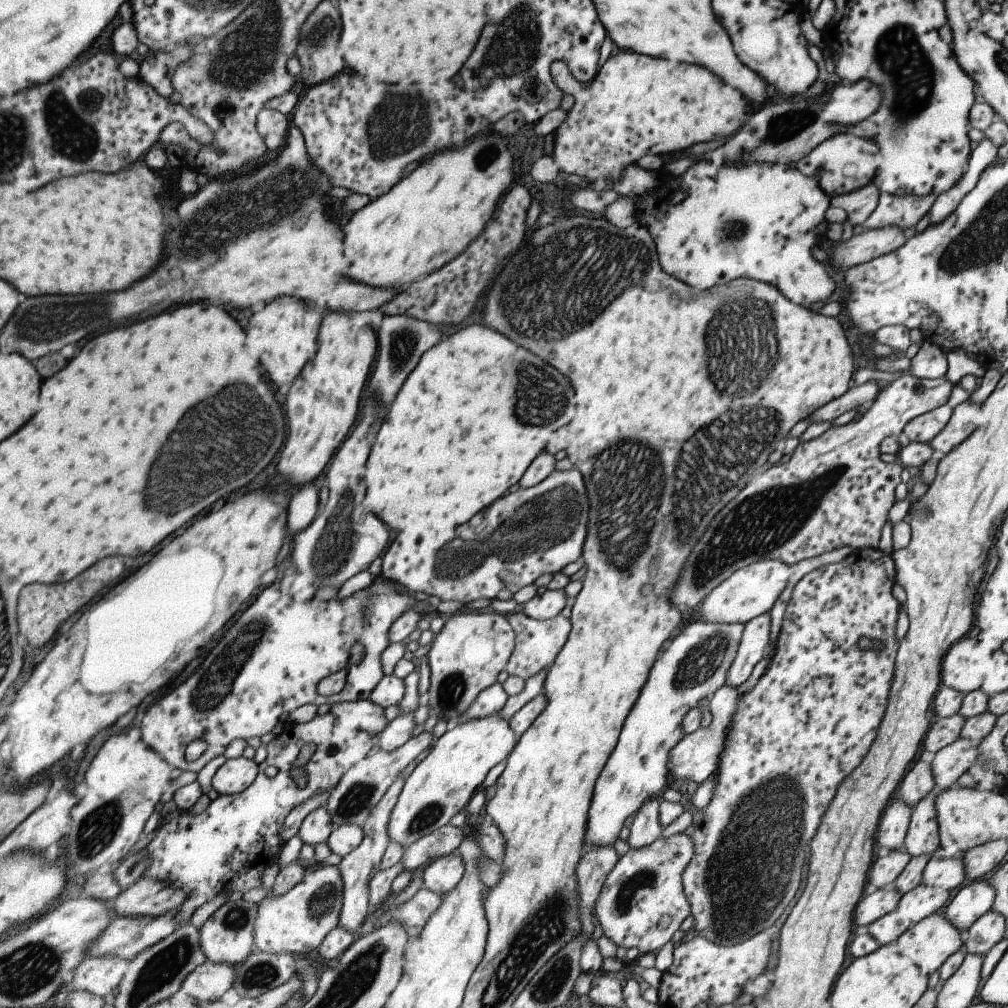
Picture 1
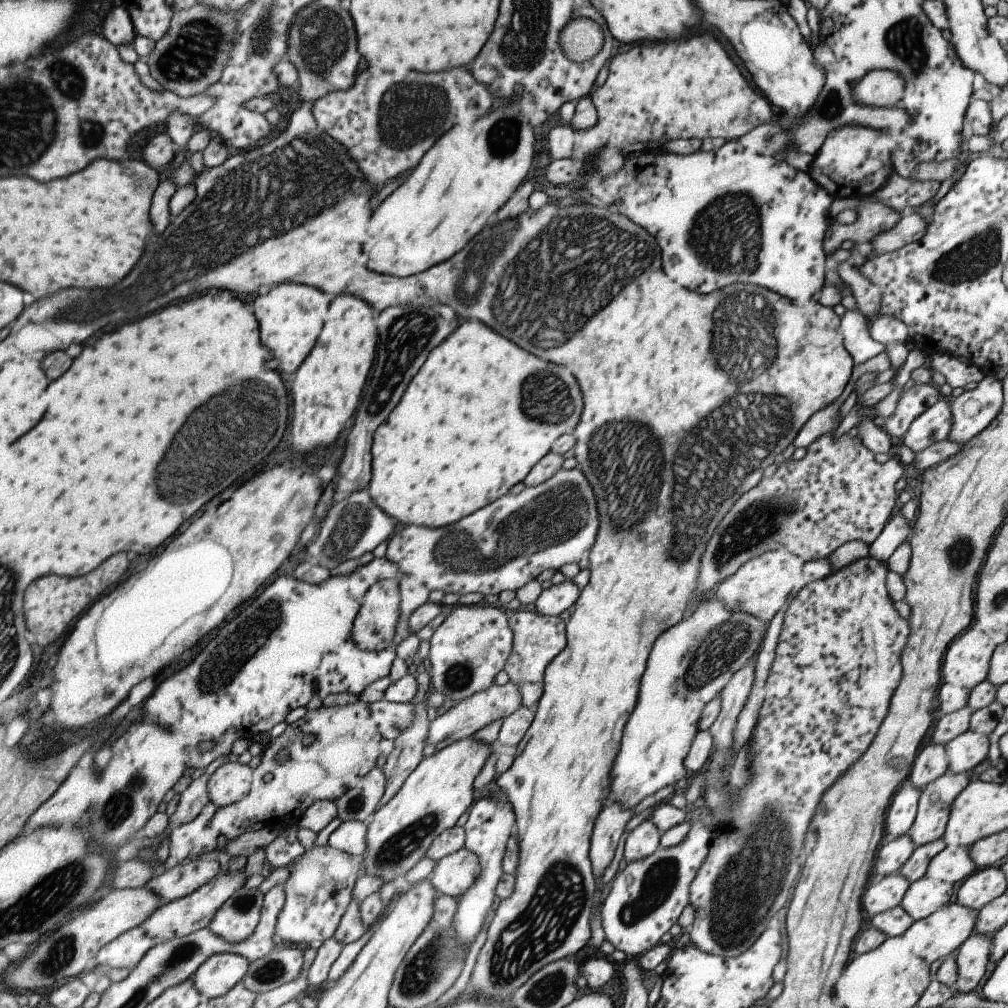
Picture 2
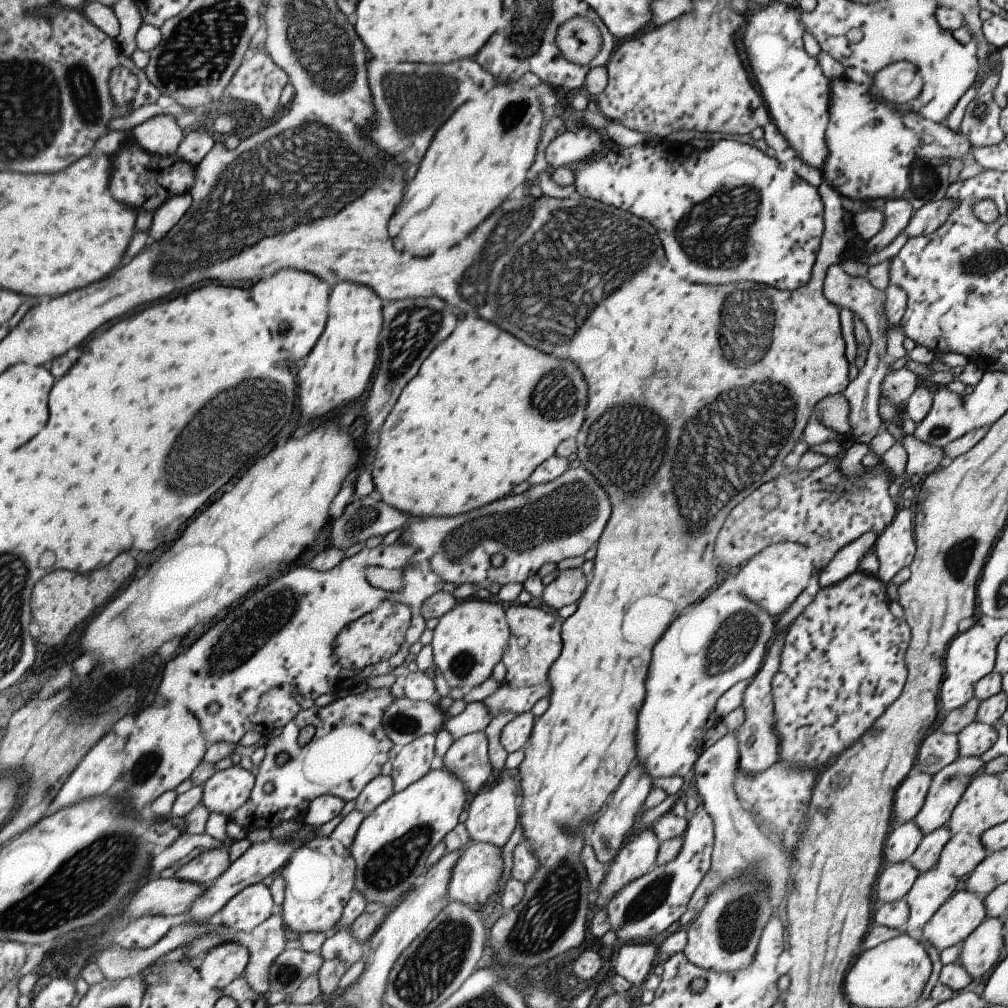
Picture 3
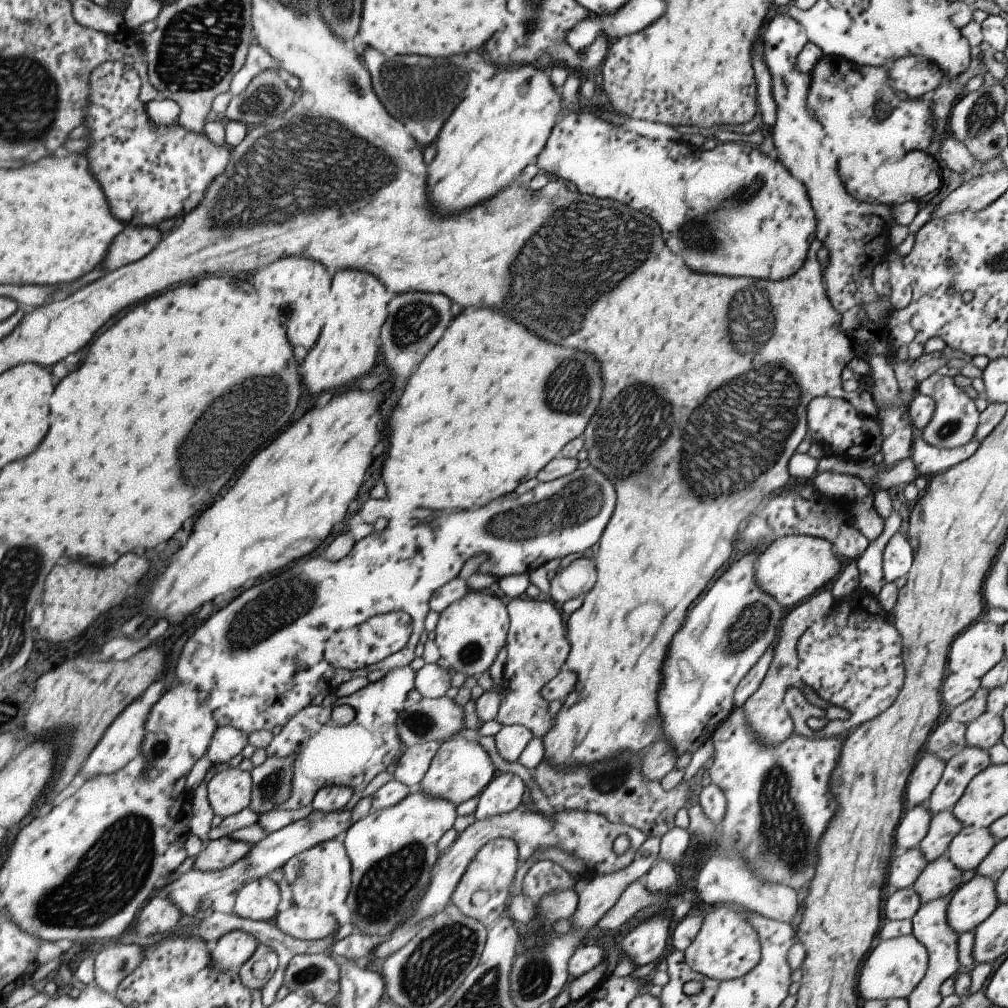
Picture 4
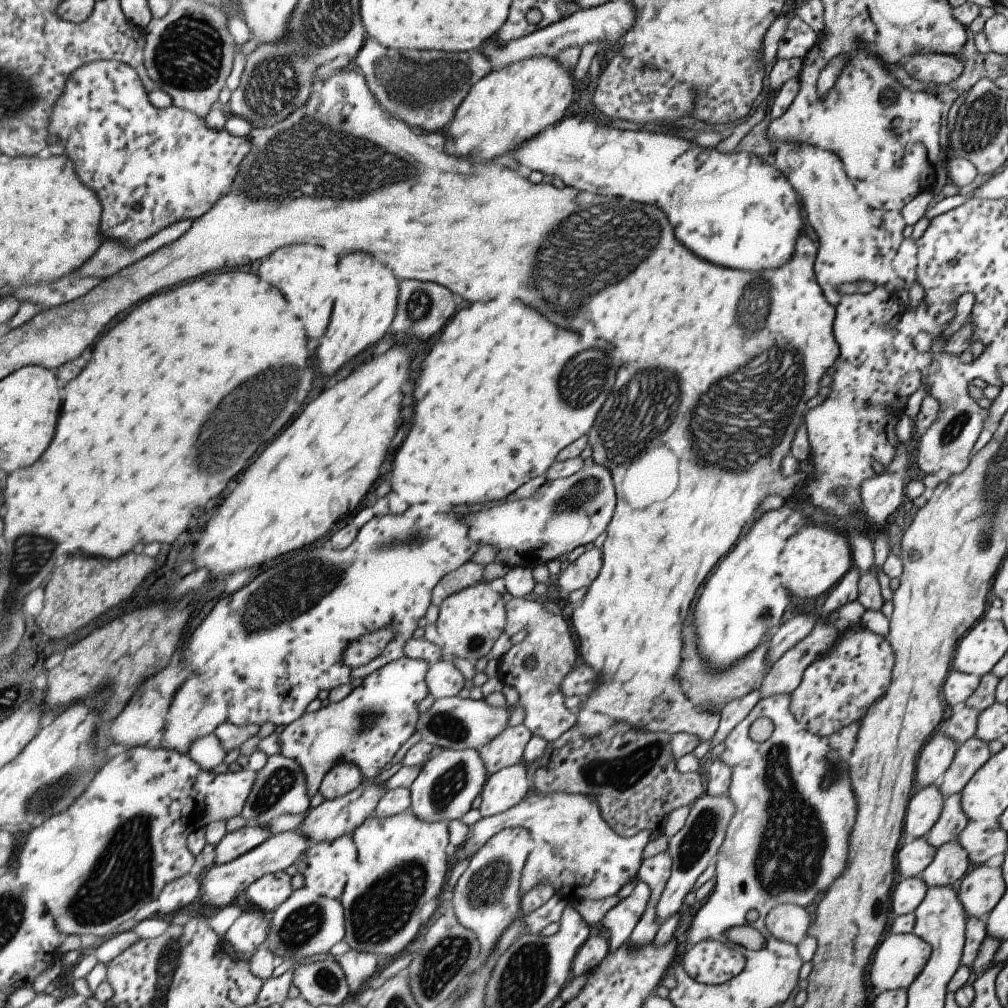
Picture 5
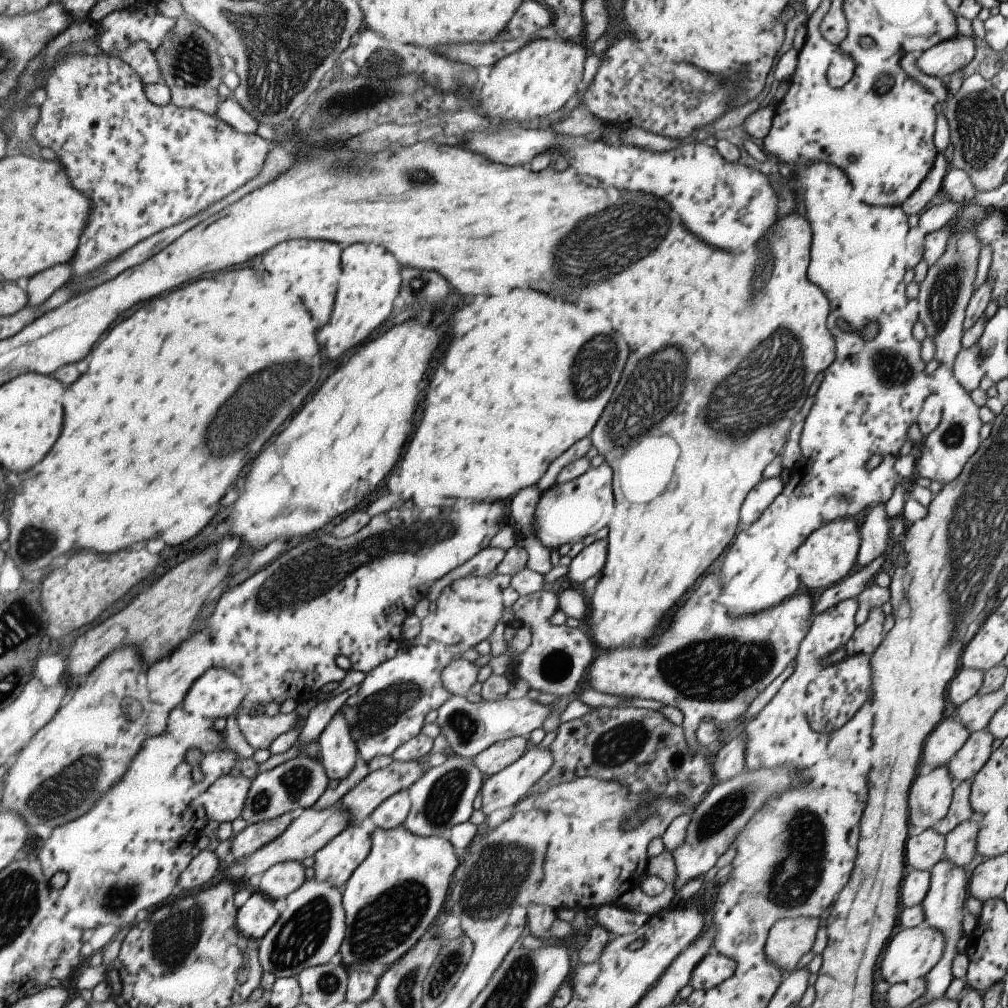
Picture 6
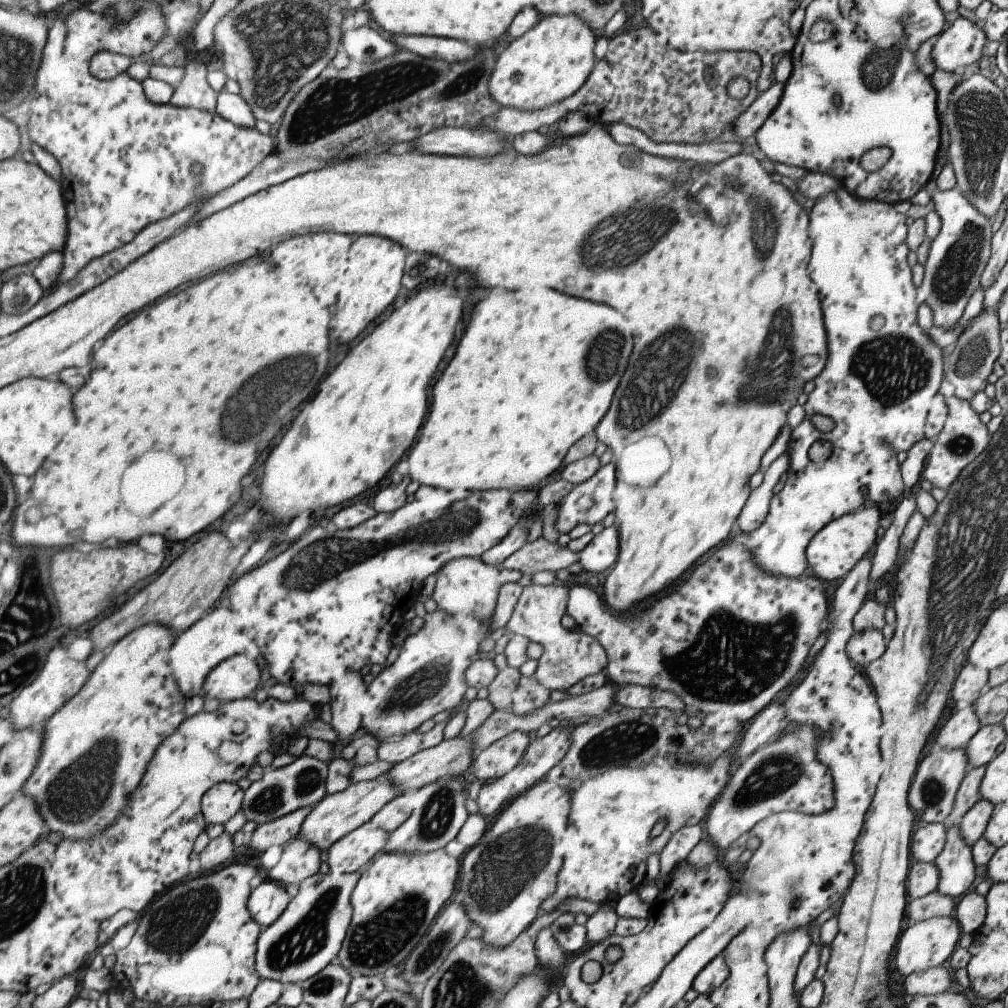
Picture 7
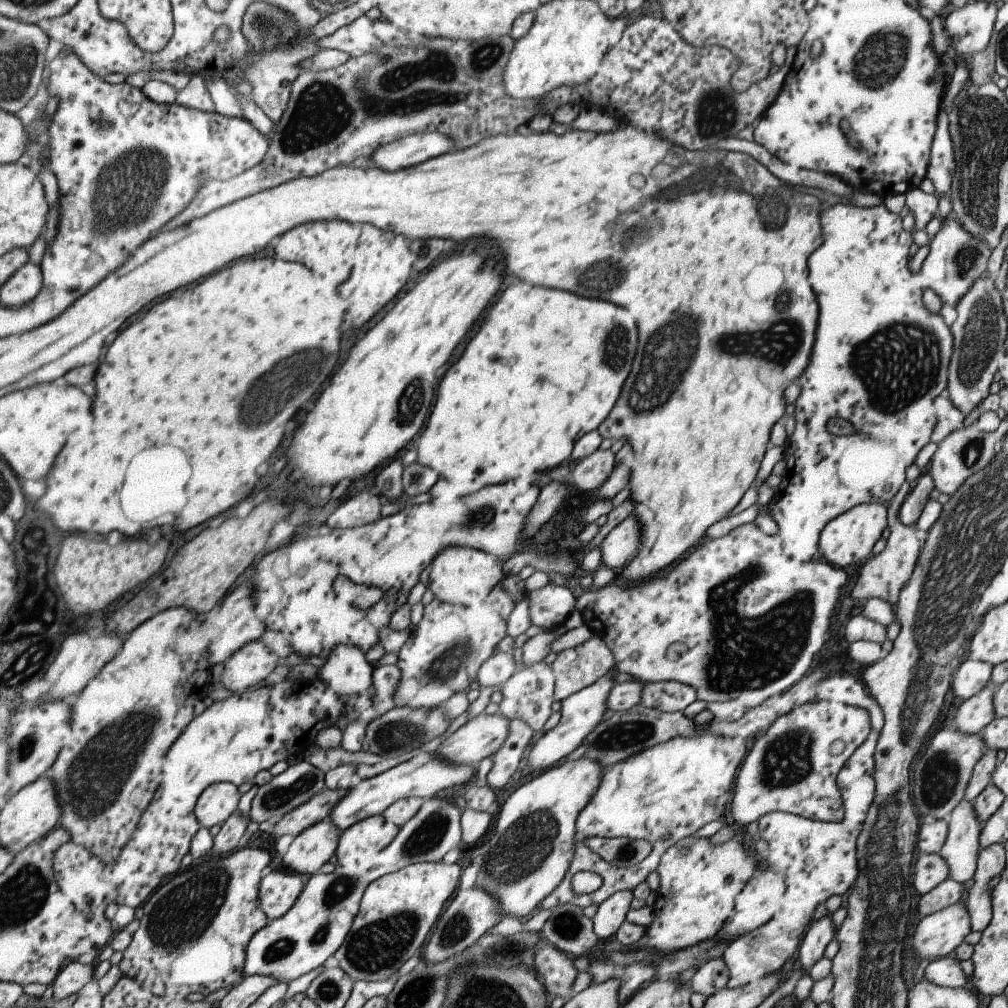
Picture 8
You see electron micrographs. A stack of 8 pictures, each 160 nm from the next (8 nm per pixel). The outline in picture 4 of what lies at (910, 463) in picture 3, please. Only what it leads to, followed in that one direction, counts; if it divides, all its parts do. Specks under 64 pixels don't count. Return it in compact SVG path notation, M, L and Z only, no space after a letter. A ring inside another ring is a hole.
M916 433L913 436L909 458L913 461L920 476L935 474L935 472L943 472L960 463L961 460L969 458L969 455L977 450L979 443L978 440L972 438L963 446L954 449L938 449L923 442ZM891 511L890 516L884 520L882 533L875 540L868 541L863 554L855 560L858 568L858 587L873 597L879 594L885 583L882 575L882 552L887 541L897 533L899 522L899 514Z

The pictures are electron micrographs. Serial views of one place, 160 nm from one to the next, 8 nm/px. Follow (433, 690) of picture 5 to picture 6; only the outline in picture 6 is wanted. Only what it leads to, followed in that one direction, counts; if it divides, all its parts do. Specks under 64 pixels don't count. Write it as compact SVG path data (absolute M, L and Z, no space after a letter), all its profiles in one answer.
M452 659L441 670L441 686L451 695L464 696L476 682L479 669L473 662Z

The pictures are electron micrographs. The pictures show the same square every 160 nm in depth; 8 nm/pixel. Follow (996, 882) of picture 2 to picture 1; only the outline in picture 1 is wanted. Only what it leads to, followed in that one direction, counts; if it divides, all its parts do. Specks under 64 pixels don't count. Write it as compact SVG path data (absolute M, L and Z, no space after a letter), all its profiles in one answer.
M987 881L966 882L951 898L943 918L964 934L974 923L991 909L995 890Z

